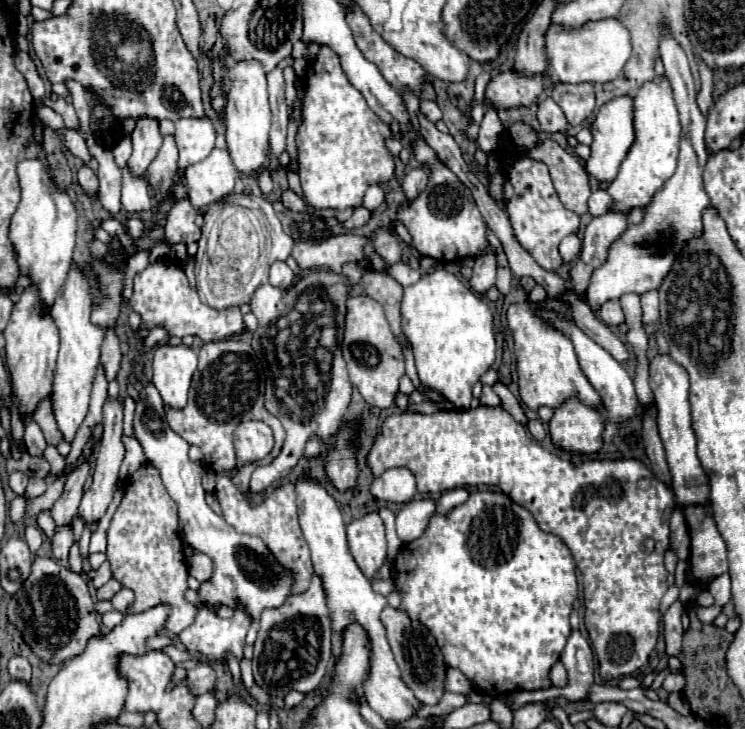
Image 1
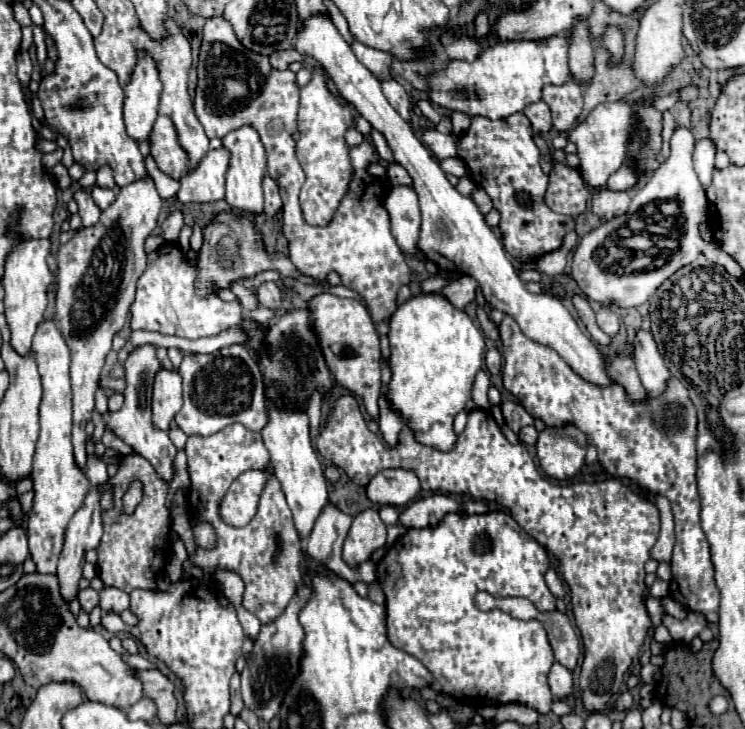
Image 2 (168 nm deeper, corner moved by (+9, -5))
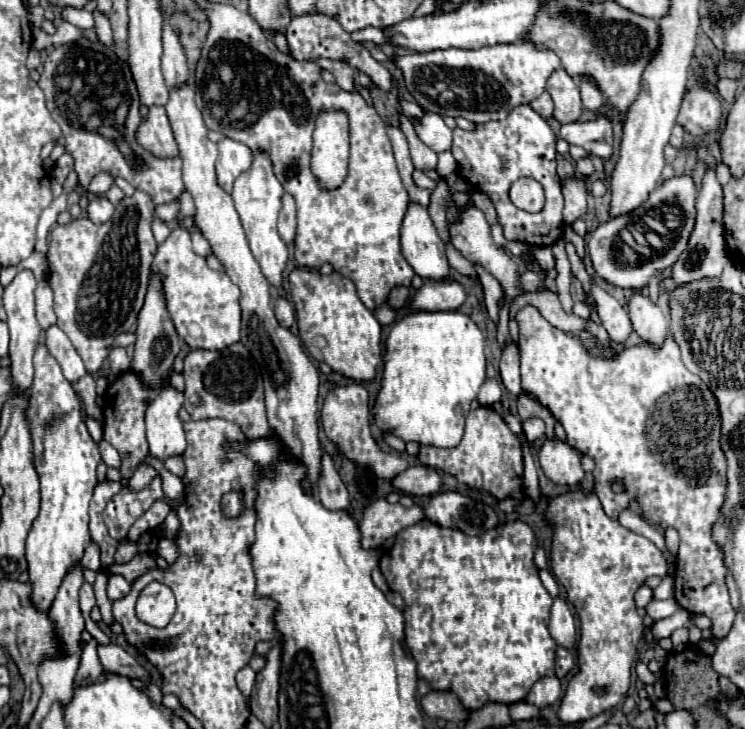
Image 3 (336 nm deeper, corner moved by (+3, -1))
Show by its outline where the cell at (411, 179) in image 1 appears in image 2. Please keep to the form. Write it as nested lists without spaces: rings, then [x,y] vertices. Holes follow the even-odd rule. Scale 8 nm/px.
[[[393,187],[385,195],[385,207],[391,217],[393,237],[403,253],[417,255],[419,247],[419,227],[421,227],[421,213],[419,201],[413,187]]]

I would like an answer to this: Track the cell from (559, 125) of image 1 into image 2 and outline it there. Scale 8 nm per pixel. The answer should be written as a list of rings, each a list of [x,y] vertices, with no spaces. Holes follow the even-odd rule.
[[[537,101],[533,105],[527,105],[523,109],[523,113],[529,117],[535,133],[547,133],[551,129],[551,111],[549,111],[547,103]]]

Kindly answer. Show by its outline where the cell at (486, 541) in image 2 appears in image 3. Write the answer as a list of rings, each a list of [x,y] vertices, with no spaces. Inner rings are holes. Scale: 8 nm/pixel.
[[[423,519],[407,529],[403,529],[401,533],[397,533],[397,543],[395,547],[387,553],[387,557],[383,555],[379,561],[381,573],[385,575],[391,591],[397,591],[403,601],[403,615],[405,615],[405,643],[413,655],[413,659],[417,661],[417,673],[419,677],[423,677],[433,689],[437,691],[451,691],[455,693],[463,705],[469,711],[477,711],[487,703],[519,703],[527,697],[527,693],[531,691],[531,687],[543,679],[543,677],[553,677],[555,675],[555,653],[557,653],[557,643],[551,639],[549,631],[547,631],[547,621],[549,621],[549,609],[553,605],[553,597],[547,593],[547,589],[543,587],[541,579],[539,579],[539,571],[533,563],[533,555],[537,549],[537,539],[531,531],[531,527],[523,521],[507,521],[503,525],[497,525],[495,529],[489,529],[487,533],[483,533],[481,537],[467,537],[463,531],[457,529],[441,529],[435,523],[429,523],[429,519]]]

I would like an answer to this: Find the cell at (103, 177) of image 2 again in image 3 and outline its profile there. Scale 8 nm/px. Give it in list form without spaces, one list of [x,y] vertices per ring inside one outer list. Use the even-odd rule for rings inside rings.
[[[103,171],[103,173],[97,173],[97,175],[91,179],[87,191],[89,191],[89,193],[95,193],[95,195],[105,195],[107,189],[109,189],[113,183],[115,183],[113,177]]]

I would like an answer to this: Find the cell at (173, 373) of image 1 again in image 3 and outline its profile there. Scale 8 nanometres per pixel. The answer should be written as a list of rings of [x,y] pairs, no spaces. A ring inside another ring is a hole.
[[[163,387],[147,407],[145,427],[149,453],[159,459],[179,455],[185,451],[187,441],[183,433],[183,423],[179,419],[179,409],[183,405],[183,393],[175,387]]]

